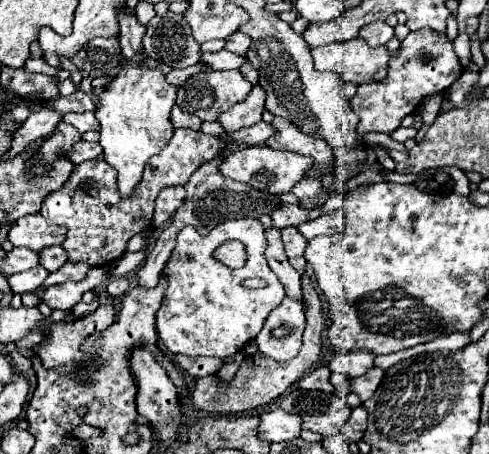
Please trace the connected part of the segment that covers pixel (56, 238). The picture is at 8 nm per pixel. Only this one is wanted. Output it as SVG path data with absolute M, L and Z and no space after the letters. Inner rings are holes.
M30 214L16 220L8 232L8 240L14 246L22 246L28 250L42 250L54 244L62 244L66 240L64 226L48 224L42 214Z

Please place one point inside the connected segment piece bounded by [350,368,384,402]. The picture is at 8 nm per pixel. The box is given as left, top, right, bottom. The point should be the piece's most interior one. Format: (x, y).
(364, 386)

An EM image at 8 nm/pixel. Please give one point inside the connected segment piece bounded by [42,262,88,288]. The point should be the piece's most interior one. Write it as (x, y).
(69, 271)

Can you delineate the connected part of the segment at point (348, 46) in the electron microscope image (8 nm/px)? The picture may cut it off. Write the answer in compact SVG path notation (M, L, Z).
M354 38L348 42L336 42L312 50L316 70L328 70L340 74L340 82L366 84L370 80L384 80L388 70L386 46L370 48L364 40Z

